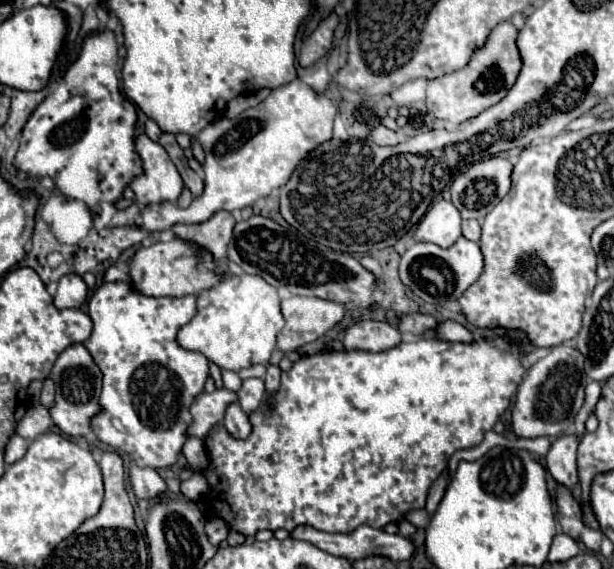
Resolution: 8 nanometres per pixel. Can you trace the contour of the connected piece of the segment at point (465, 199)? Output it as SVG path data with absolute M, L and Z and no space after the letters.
M492 157L488 161L480 161L472 165L466 173L458 175L450 187L452 195L452 205L460 211L462 219L484 219L486 213L508 193L510 189L510 173L512 173L512 163L502 157Z

